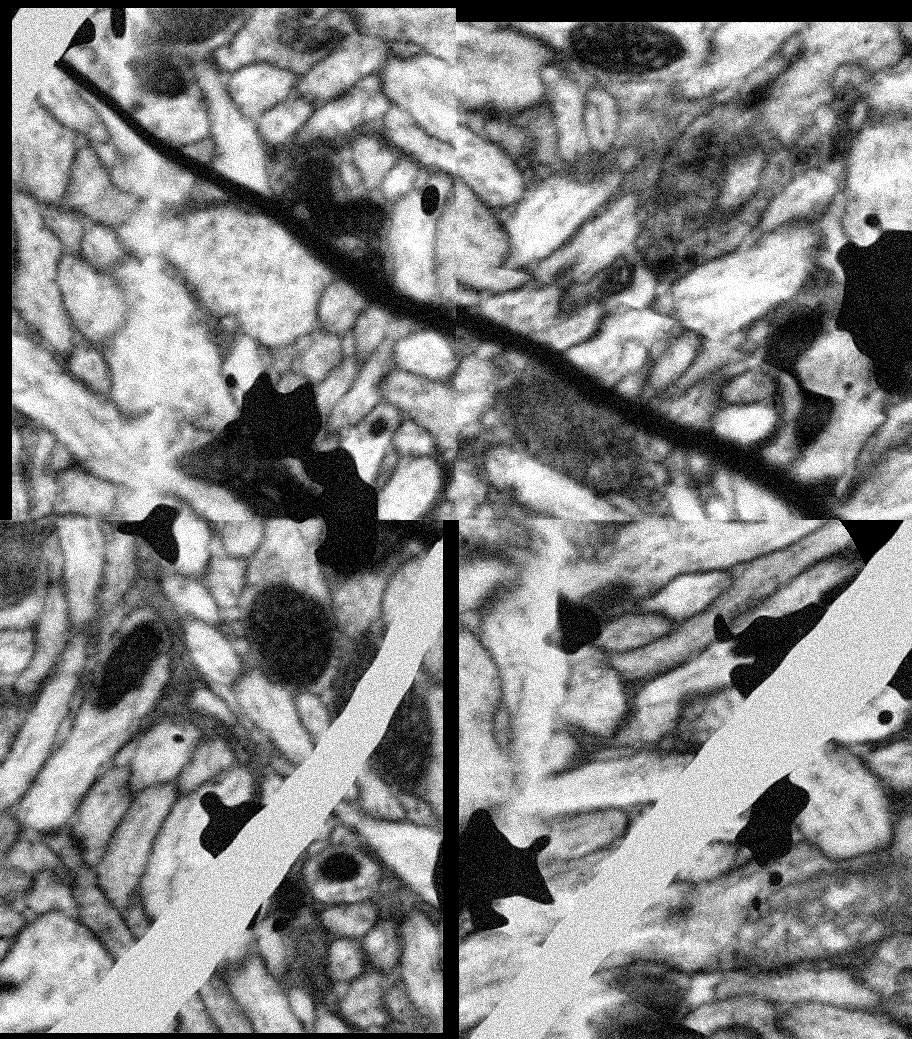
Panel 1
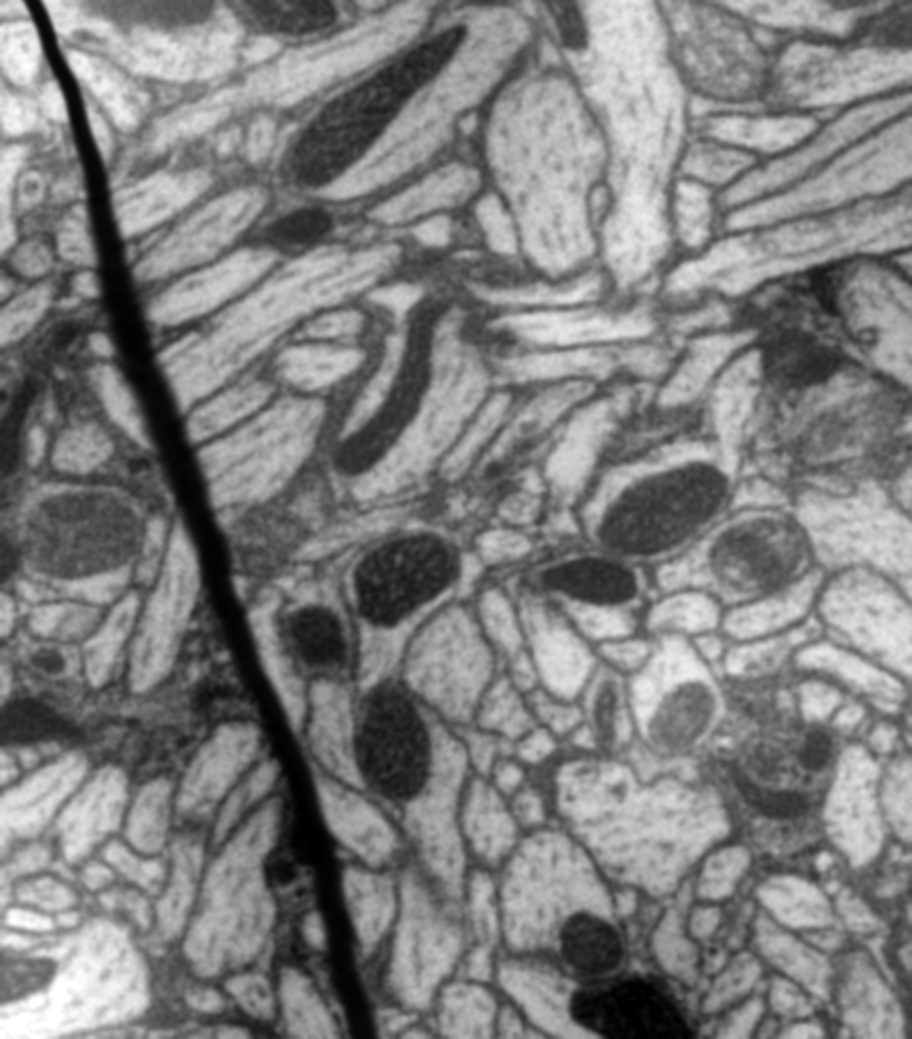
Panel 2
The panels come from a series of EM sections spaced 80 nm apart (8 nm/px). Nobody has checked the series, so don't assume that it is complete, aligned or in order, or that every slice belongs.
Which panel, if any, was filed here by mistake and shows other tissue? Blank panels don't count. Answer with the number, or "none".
none

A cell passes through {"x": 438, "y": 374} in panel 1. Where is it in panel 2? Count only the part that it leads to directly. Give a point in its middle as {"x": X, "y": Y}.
{"x": 799, "y": 904}

